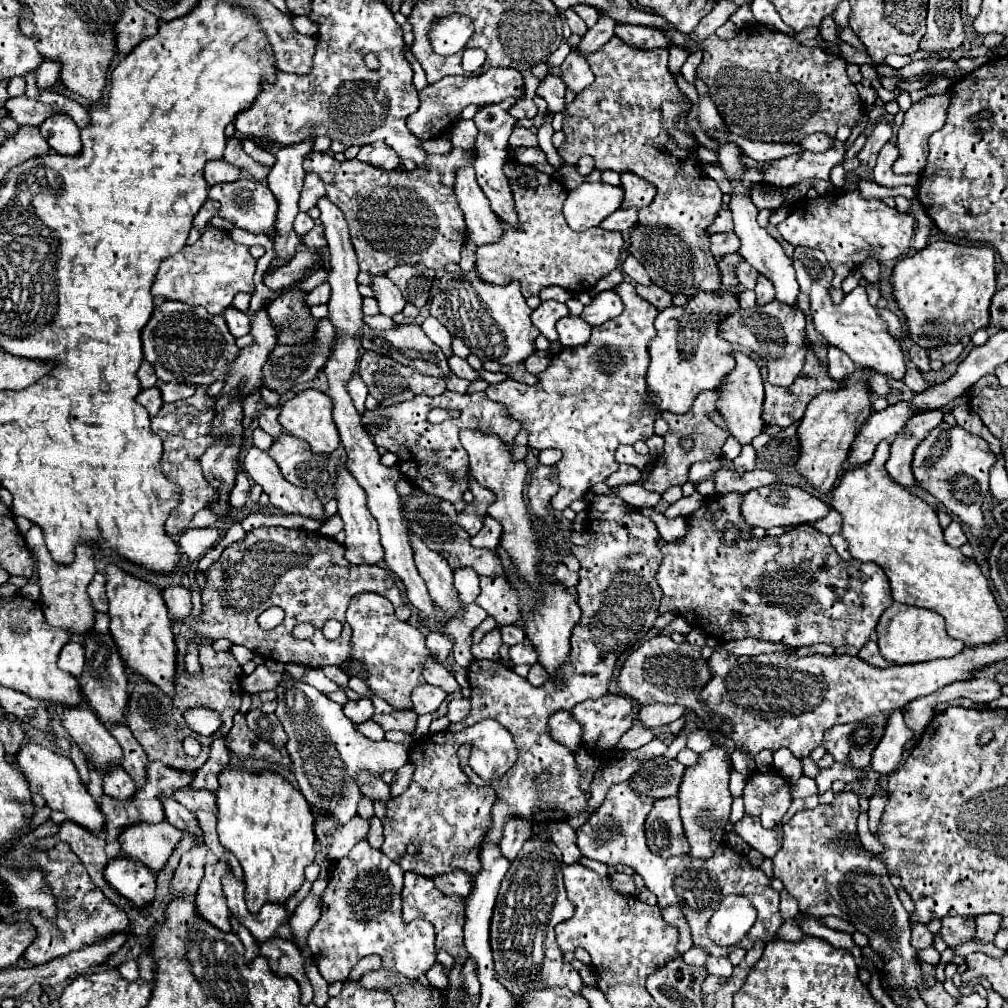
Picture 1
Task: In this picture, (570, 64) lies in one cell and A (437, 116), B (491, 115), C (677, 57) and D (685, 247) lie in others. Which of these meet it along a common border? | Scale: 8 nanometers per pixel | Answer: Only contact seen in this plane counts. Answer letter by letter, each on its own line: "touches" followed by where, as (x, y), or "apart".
A: apart
B: apart
C: apart
D: touches (592, 74)

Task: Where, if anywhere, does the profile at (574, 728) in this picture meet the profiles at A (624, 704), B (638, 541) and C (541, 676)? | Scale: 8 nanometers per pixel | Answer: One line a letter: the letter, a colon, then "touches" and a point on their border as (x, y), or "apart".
A: touches (580, 725)
B: touches (555, 738)
C: apart

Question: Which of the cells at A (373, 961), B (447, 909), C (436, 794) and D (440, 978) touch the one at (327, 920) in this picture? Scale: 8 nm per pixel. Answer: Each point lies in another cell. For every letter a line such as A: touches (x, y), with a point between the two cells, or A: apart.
A: touches (363, 958)
B: touches (415, 918)
C: touches (392, 860)
D: touches (430, 967)

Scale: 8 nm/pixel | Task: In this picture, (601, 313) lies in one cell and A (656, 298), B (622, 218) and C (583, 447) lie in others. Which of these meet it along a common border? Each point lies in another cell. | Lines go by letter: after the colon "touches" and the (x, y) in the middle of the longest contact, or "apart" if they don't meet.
A: apart
B: apart
C: touches (617, 314)

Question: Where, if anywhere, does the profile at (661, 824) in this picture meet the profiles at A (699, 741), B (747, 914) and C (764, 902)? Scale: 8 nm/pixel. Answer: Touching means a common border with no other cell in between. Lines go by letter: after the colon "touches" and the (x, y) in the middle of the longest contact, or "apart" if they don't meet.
A: apart
B: apart
C: touches (648, 845)

